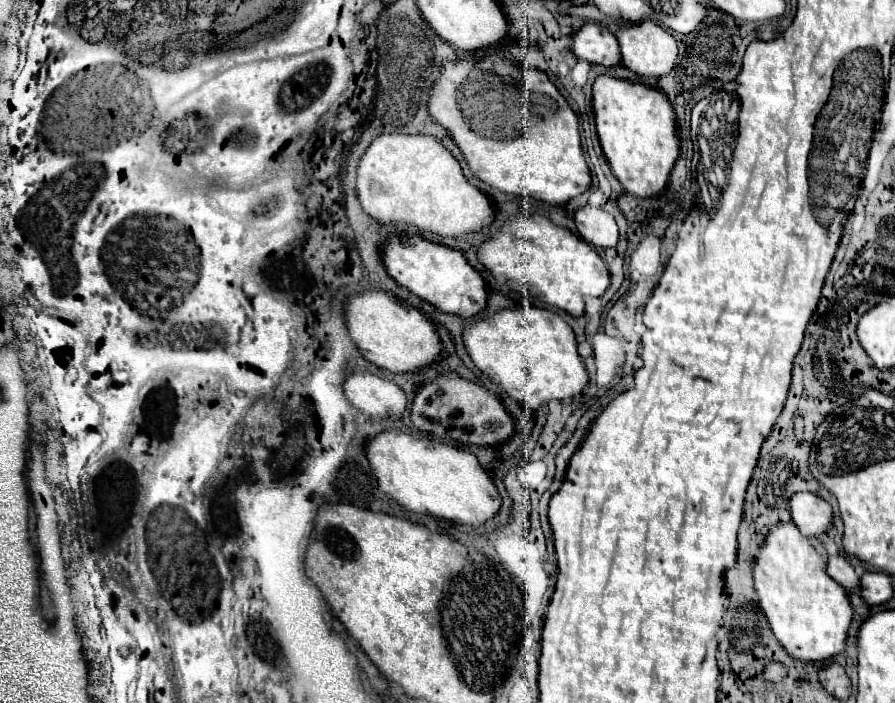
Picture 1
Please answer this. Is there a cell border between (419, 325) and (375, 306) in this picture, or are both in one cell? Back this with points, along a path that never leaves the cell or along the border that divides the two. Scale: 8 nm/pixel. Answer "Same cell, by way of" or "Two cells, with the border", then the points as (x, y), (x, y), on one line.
Same cell, by way of (397, 323)

